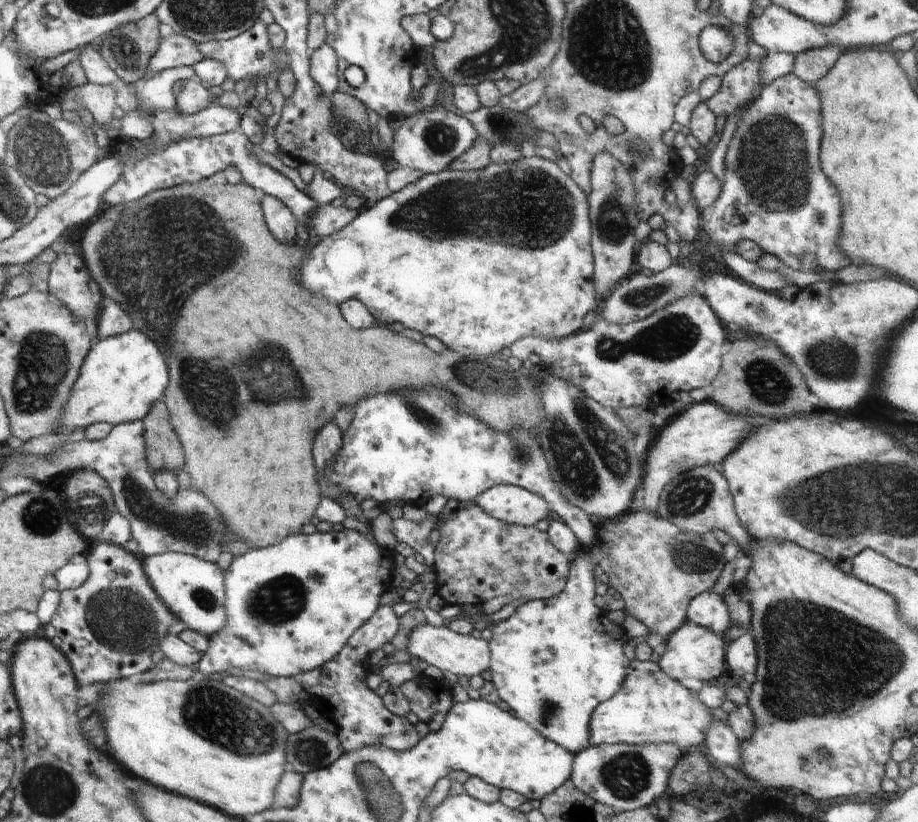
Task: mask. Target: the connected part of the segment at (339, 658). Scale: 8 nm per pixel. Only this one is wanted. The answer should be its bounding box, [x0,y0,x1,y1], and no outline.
[260,606,421,752]

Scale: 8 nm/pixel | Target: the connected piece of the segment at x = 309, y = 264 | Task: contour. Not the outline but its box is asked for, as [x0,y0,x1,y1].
[298,153,599,357]

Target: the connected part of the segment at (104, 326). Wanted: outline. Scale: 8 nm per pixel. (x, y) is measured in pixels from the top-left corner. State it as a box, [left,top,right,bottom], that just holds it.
[97,297,133,340]

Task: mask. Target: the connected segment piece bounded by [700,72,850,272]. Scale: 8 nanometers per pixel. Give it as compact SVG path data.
M793 72L787 75L774 79L771 83L768 83L758 94L757 97L745 107L745 110L741 114L738 121L737 128L729 143L728 151L724 158L724 186L721 189L721 195L718 200L702 210L702 218L704 222L700 224L701 228L706 230L711 242L718 246L724 246L730 250L734 249L734 246L741 240L750 240L756 242L765 253L773 254L784 262L784 264L794 270L808 271L804 267L804 254L806 252L814 252L816 254L816 262L818 262L818 270L827 270L835 272L841 270L842 266L850 264L850 260L838 250L838 234L840 234L840 214L842 214L842 204L840 204L840 198L838 198L838 192L836 188L832 186L832 182L822 174L820 170L820 160L818 160L818 154L820 154L820 138L822 138L822 114L820 114L820 98L816 94L816 89L806 82L802 82L800 78L796 78Z

